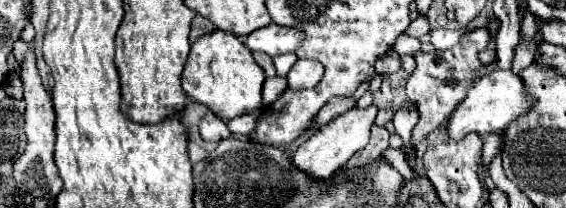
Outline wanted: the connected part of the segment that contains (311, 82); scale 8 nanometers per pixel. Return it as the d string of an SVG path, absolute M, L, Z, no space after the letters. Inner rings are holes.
M298 60L290 74L288 74L288 86L292 90L300 88L314 88L324 74L324 66L318 60Z

